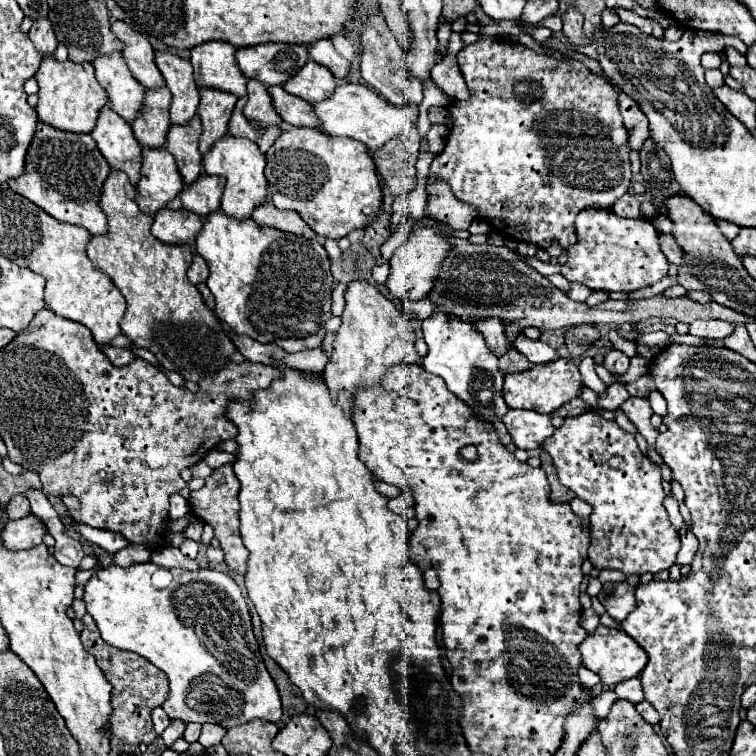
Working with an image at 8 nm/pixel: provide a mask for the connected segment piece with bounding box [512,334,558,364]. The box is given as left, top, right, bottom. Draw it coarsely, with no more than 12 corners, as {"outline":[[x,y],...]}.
{"outline":[[522,334],[512,344],[532,364],[556,360],[554,348]]}

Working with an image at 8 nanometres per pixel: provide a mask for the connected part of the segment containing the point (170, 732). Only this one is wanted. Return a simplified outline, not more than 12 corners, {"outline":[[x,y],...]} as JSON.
{"outline":[[172,720],[160,734],[166,746],[182,738],[186,722]]}

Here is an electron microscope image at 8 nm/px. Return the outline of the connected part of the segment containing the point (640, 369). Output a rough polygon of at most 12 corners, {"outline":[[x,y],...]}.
{"outline":[[640,356],[630,360],[624,374],[614,374],[616,382],[634,382],[648,372],[648,362]]}

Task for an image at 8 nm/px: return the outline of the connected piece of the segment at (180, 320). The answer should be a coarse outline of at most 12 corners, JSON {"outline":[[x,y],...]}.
{"outline":[[110,172],[88,258],[126,298],[122,332],[194,384],[236,346]]}

